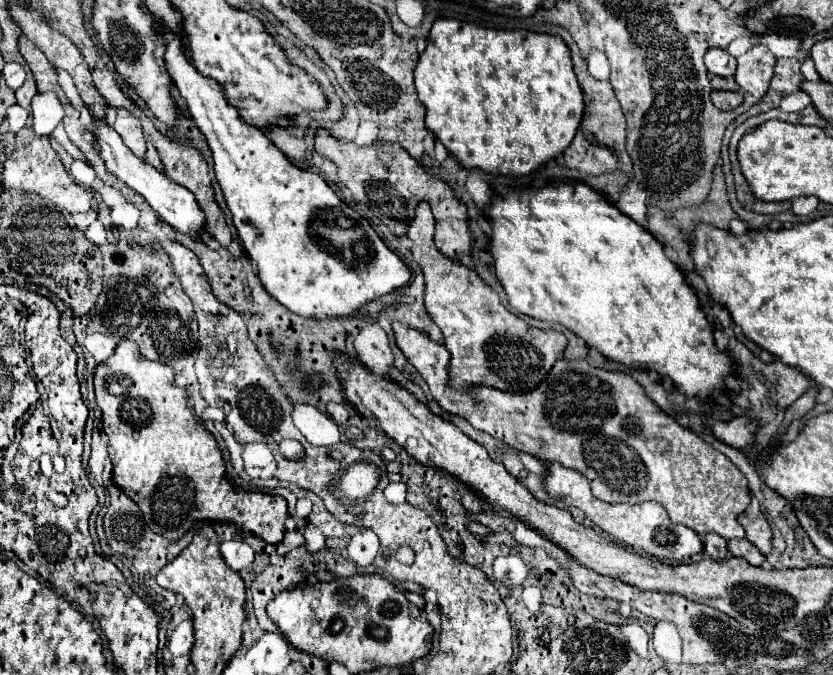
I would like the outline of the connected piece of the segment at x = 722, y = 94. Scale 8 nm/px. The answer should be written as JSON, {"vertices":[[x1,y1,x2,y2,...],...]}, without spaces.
{"vertices":[[712,91,712,103,718,109,734,109,742,103,742,95,732,91]]}

